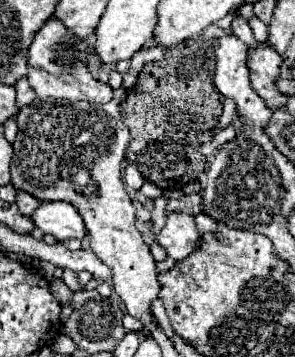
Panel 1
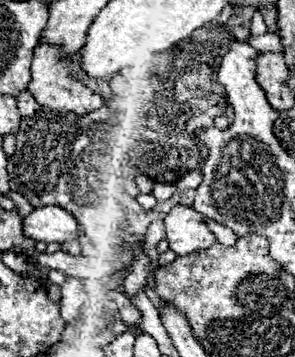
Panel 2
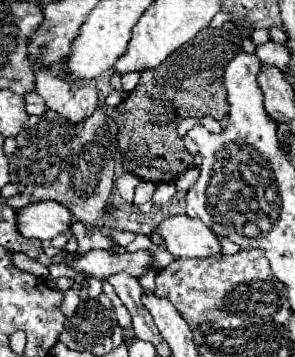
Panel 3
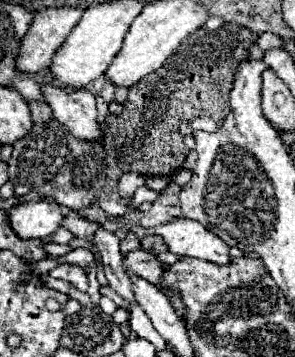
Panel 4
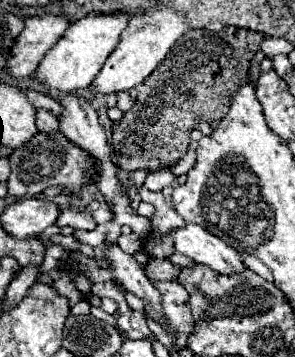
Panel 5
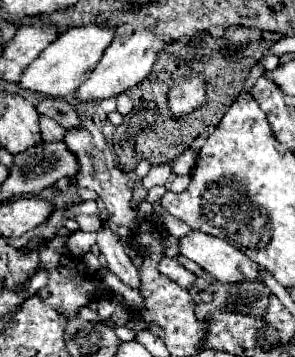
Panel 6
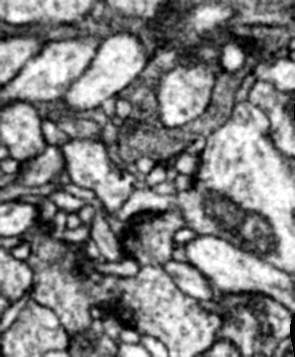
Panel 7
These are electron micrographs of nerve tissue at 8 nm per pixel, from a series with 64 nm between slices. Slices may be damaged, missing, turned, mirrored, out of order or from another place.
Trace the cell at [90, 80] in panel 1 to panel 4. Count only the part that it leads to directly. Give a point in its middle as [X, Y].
[76, 109]

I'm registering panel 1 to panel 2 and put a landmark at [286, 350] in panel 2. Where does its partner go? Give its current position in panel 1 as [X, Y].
[285, 355]

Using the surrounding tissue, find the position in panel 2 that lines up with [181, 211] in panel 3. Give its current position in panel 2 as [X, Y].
[182, 206]

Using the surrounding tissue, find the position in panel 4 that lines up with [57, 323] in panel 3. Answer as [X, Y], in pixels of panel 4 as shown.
[57, 323]

